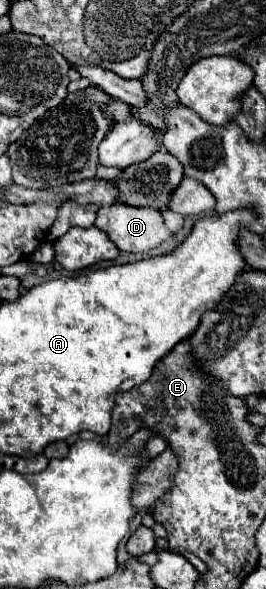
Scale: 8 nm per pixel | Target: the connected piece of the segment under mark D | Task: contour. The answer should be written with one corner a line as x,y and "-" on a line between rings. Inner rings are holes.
113,203
97,211
95,227
109,233
111,241
127,253
143,253
167,241
171,231
163,225
161,213
149,207
129,207

